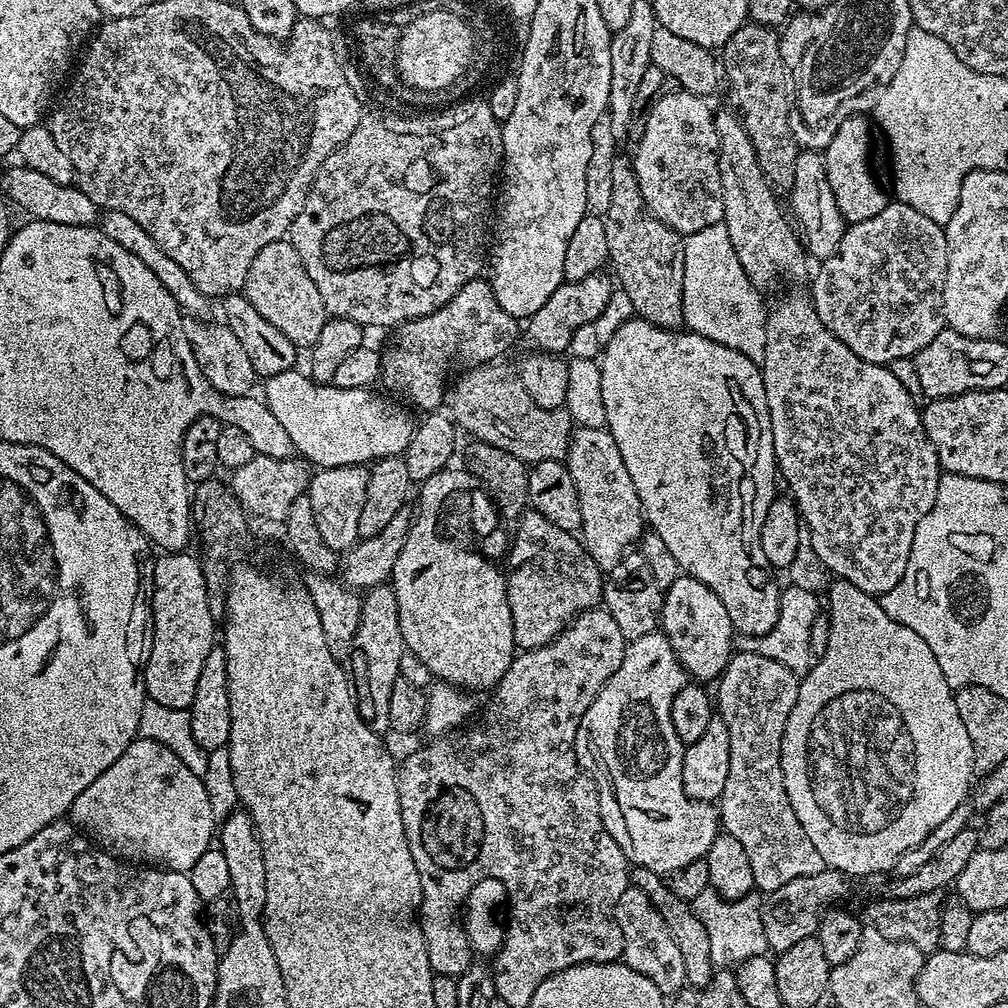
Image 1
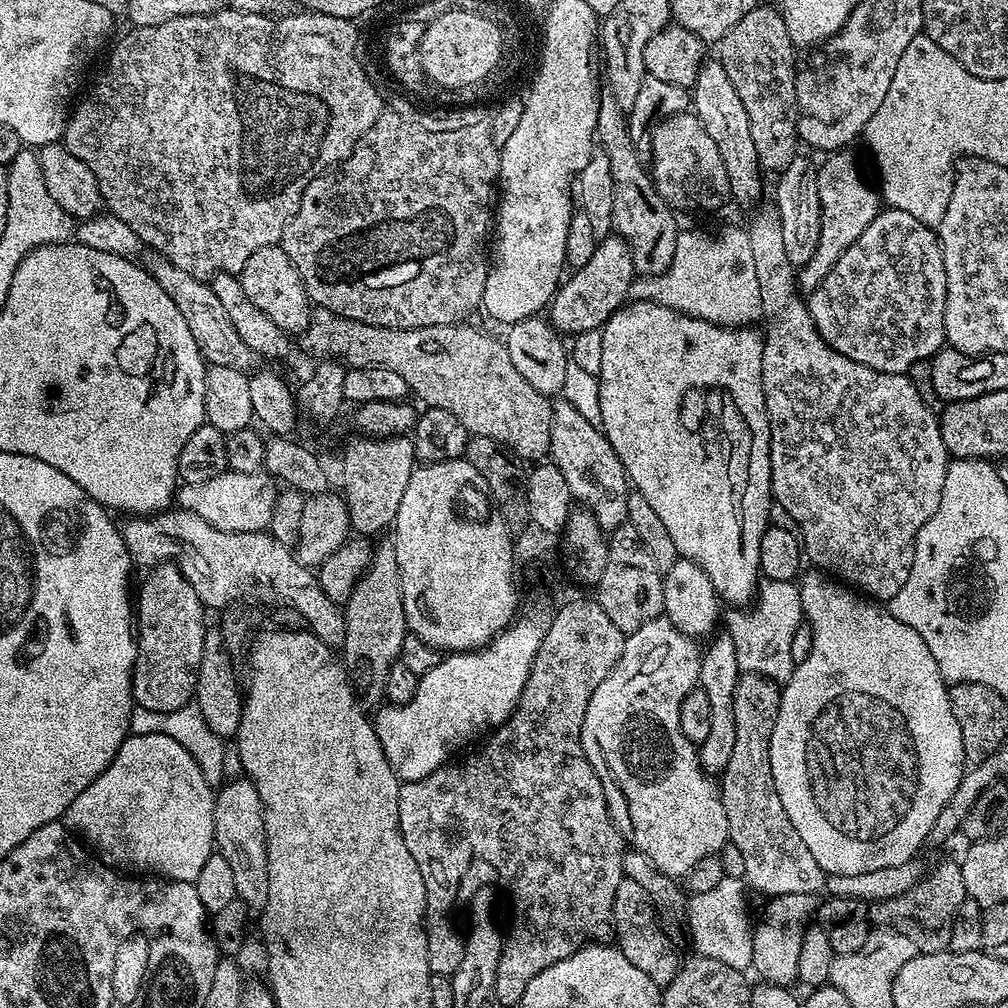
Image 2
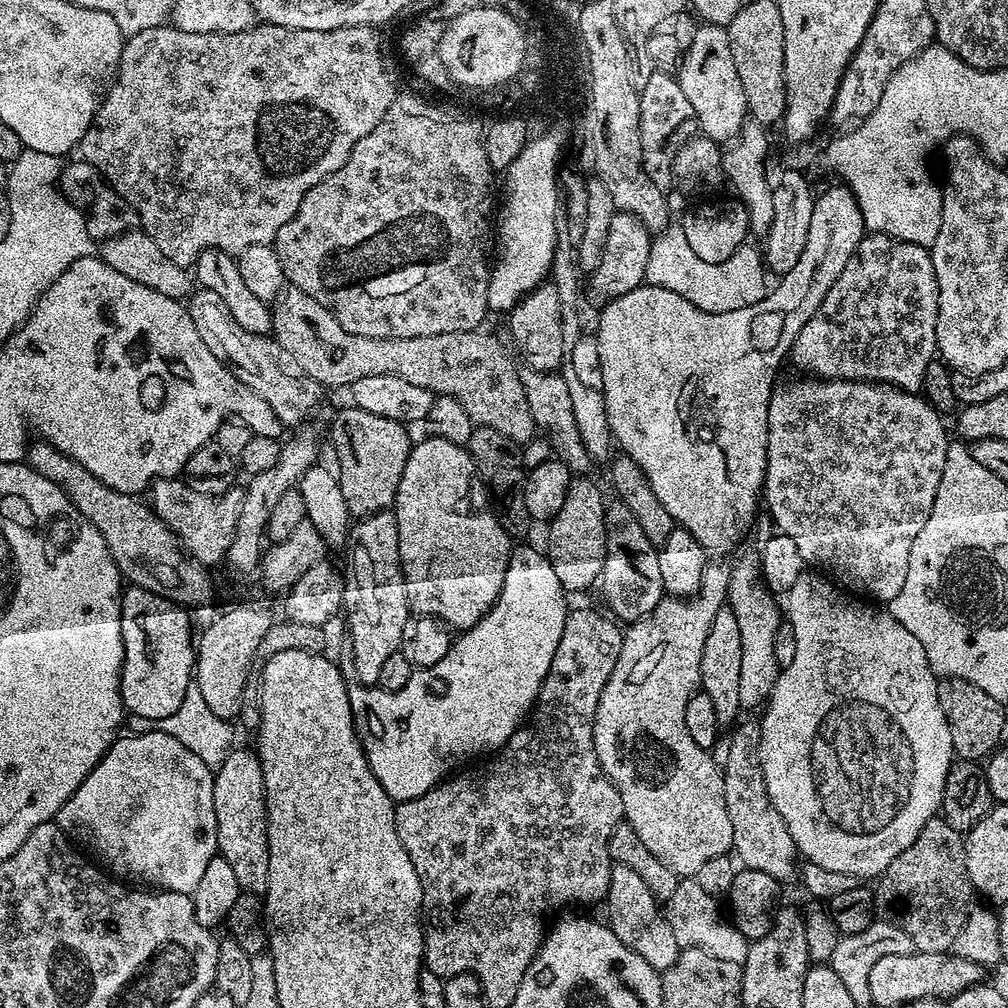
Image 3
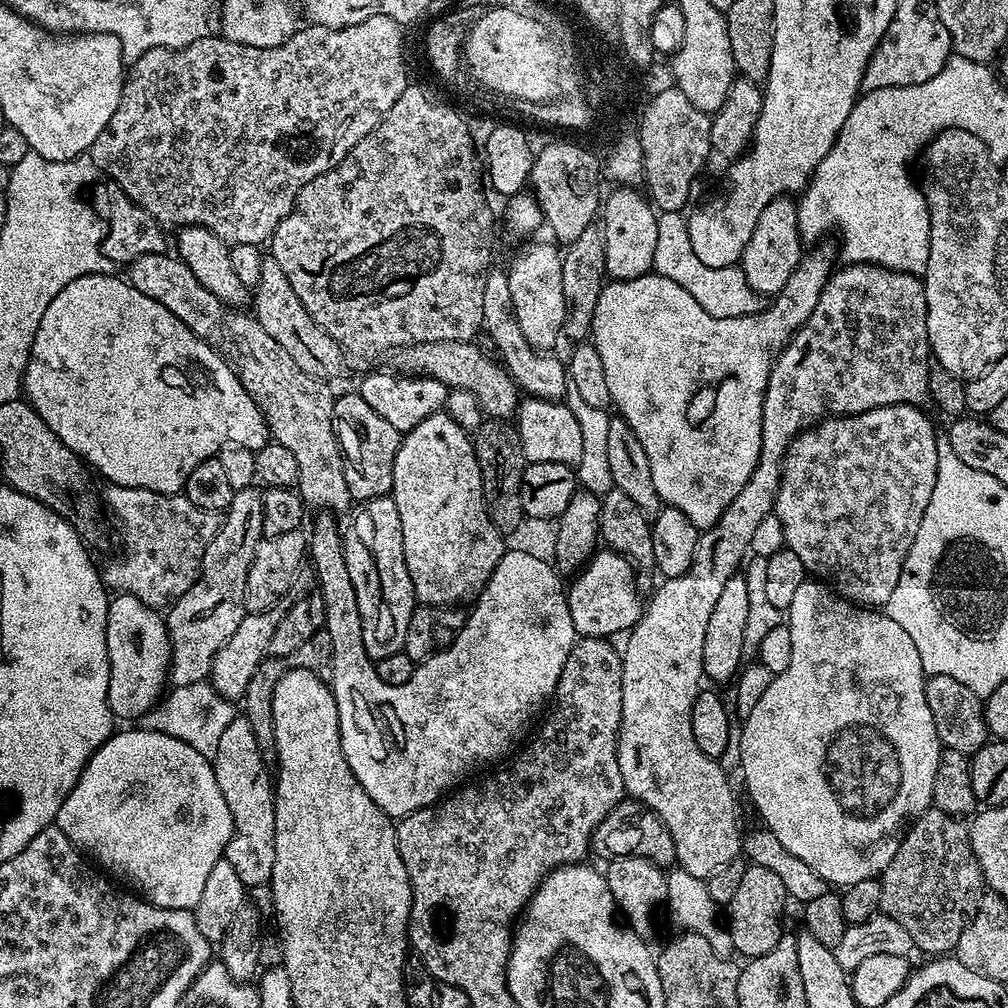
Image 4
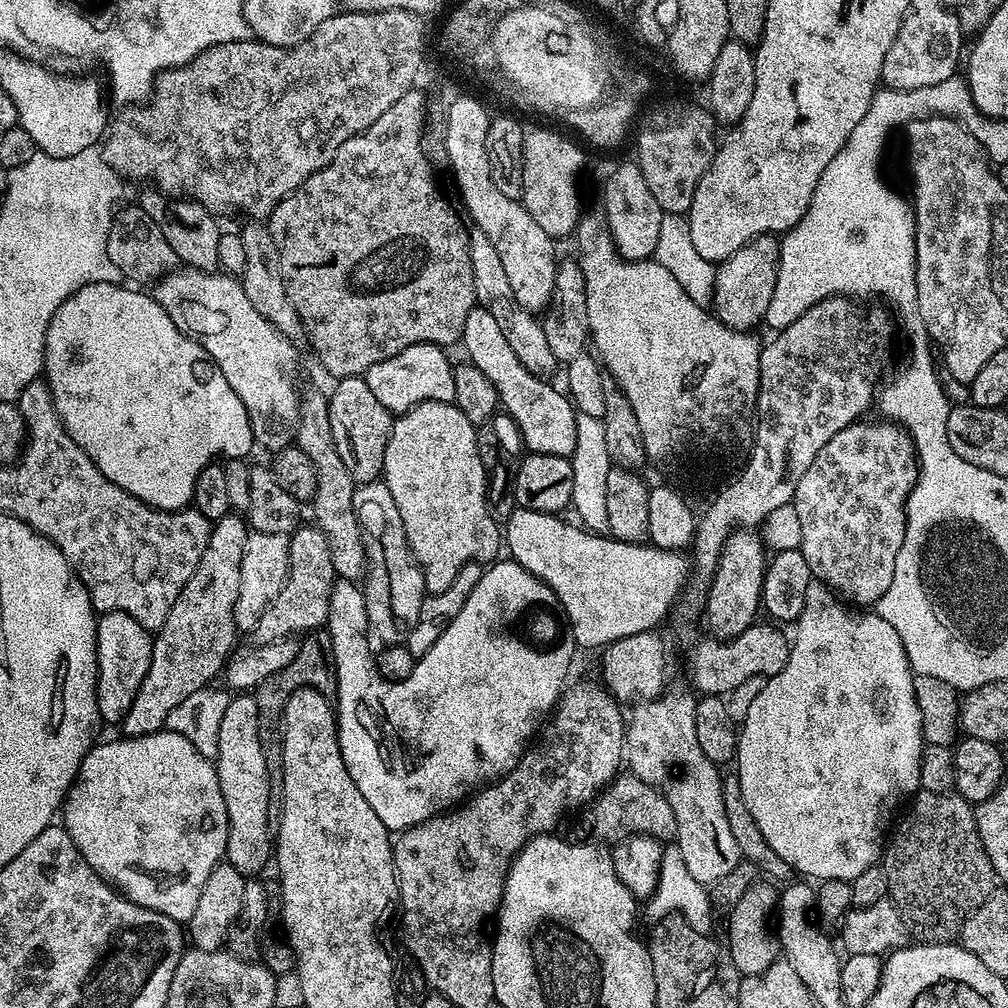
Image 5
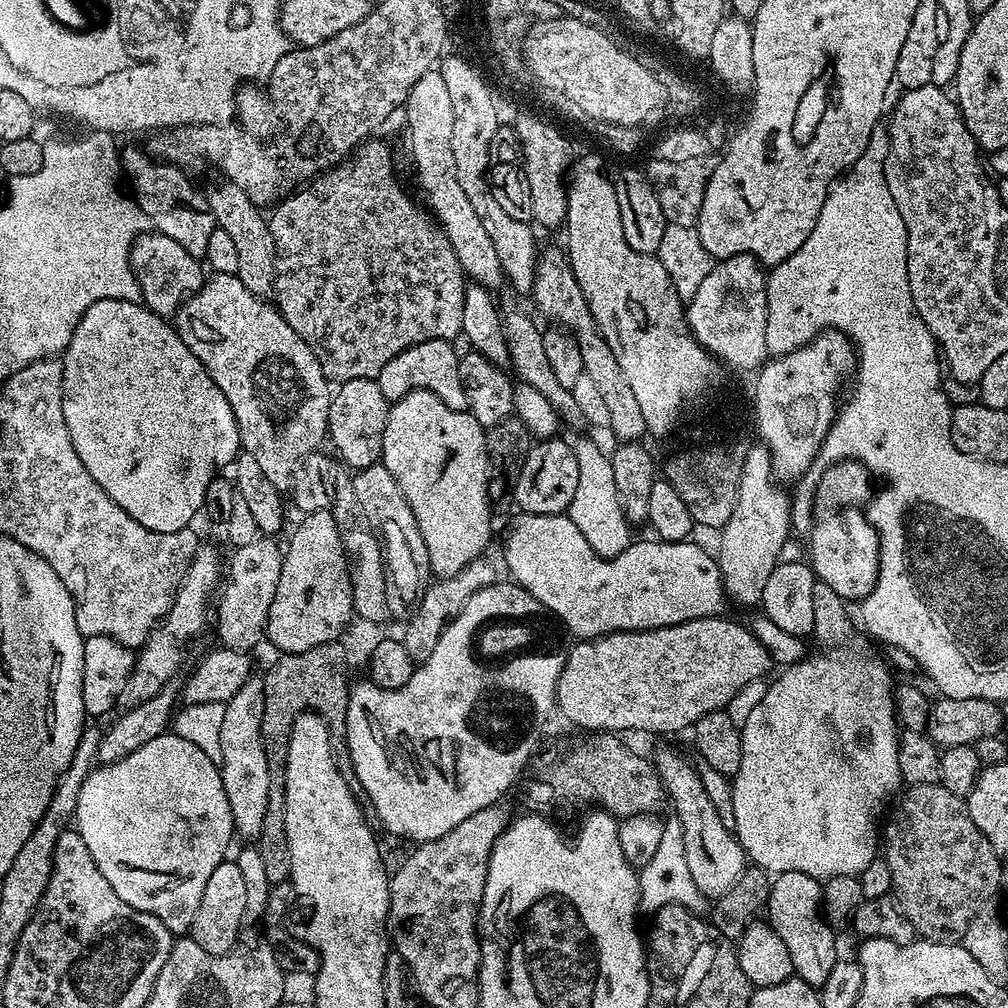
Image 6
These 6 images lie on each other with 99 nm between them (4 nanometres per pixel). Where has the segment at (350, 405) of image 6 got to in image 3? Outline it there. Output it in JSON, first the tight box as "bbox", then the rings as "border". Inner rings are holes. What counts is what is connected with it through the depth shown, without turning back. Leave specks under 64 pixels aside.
{"bbox":[332,406,414,518],"border":[[[347,406],[336,417],[332,420],[332,444],[336,447],[336,460],[340,463],[338,467],[338,479],[340,481],[340,489],[342,490],[342,498],[346,498],[346,506],[348,507],[349,513],[353,517],[363,518],[366,516],[373,516],[375,512],[383,512],[391,509],[396,502],[396,495],[398,494],[398,482],[402,480],[402,470],[406,466],[406,458],[410,454],[412,445],[414,443],[413,437],[408,437],[409,429],[403,424],[399,424],[396,420],[390,418],[378,418],[378,414],[370,414],[366,410],[355,406]]]}

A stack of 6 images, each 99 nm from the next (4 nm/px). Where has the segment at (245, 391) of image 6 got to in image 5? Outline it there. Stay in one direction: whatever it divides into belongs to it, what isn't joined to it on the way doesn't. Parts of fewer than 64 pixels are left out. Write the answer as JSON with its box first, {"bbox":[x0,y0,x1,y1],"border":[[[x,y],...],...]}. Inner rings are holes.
{"bbox":[154,266,302,454],"border":[[[184,266],[162,277],[155,288],[154,299],[170,314],[170,322],[204,347],[218,370],[222,370],[239,404],[246,406],[253,441],[269,448],[272,454],[289,447],[300,425],[302,392],[296,389],[296,376],[292,373],[297,345],[254,310],[235,275],[220,270],[200,272]]]}

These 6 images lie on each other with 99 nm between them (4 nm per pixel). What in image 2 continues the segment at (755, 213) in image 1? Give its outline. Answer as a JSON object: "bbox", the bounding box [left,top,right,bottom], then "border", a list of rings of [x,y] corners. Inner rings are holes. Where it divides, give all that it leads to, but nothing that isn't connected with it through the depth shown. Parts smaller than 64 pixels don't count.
{"bbox":[690,59,764,204],"border":[[[705,59],[698,70],[696,85],[690,90],[691,107],[702,122],[706,134],[714,138],[718,146],[718,154],[722,154],[722,166],[726,166],[726,174],[732,191],[731,199],[740,204],[752,204],[760,196],[764,184],[760,181],[762,169],[758,150],[754,150],[754,141],[750,134],[750,118],[746,118],[746,110],[742,106],[742,98],[738,98],[738,90],[734,90],[730,78],[726,78],[726,70],[719,59]]]}

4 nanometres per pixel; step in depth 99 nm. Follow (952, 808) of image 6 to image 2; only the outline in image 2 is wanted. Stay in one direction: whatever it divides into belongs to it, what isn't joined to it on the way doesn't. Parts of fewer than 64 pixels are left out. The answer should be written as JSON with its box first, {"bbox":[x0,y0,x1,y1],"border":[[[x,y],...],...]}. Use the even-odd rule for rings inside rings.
{"bbox":[871,859,966,953],"border":[[[955,859],[944,860],[933,872],[931,869],[919,882],[910,886],[906,894],[871,905],[872,923],[876,928],[892,928],[898,934],[906,934],[906,938],[914,942],[917,953],[947,952],[950,930],[954,926],[958,906],[962,906],[966,895],[959,863]]]}

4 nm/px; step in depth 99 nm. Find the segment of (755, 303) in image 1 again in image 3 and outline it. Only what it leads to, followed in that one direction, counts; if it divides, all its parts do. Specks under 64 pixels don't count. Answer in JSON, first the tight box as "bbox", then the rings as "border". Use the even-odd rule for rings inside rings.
{"bbox":[644,222,770,312],"border":[[[670,222],[652,238],[644,283],[674,290],[674,294],[682,294],[686,302],[694,302],[694,306],[707,312],[742,310],[742,306],[754,306],[754,302],[762,302],[762,298],[768,295],[770,284],[764,281],[766,265],[761,253],[757,249],[755,252],[750,244],[741,244],[734,254],[730,254],[730,258],[717,264],[702,262],[702,258],[690,250],[690,242],[686,242],[680,223]]]}

